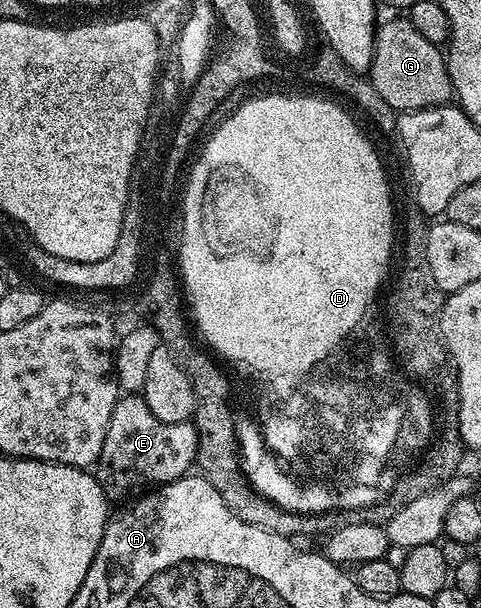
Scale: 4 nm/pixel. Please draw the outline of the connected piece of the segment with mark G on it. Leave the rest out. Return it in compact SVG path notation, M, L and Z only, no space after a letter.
M409 18L390 19L383 27L381 24L377 28L374 36L373 61L370 62L368 78L380 97L397 112L419 111L426 107L445 106L453 98L453 87L450 74L447 71L446 60L439 44L427 41L416 30L416 25L410 23Z

